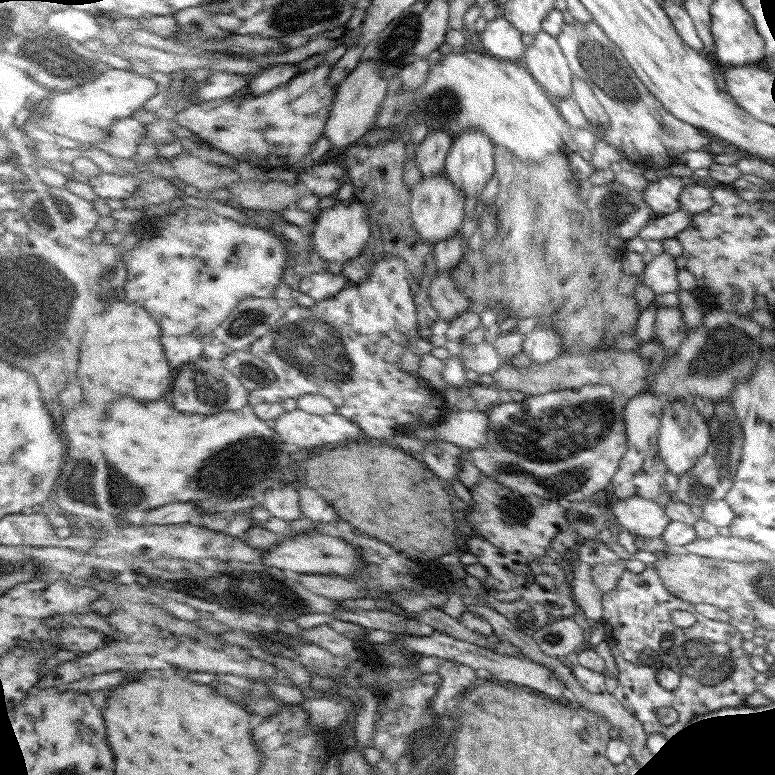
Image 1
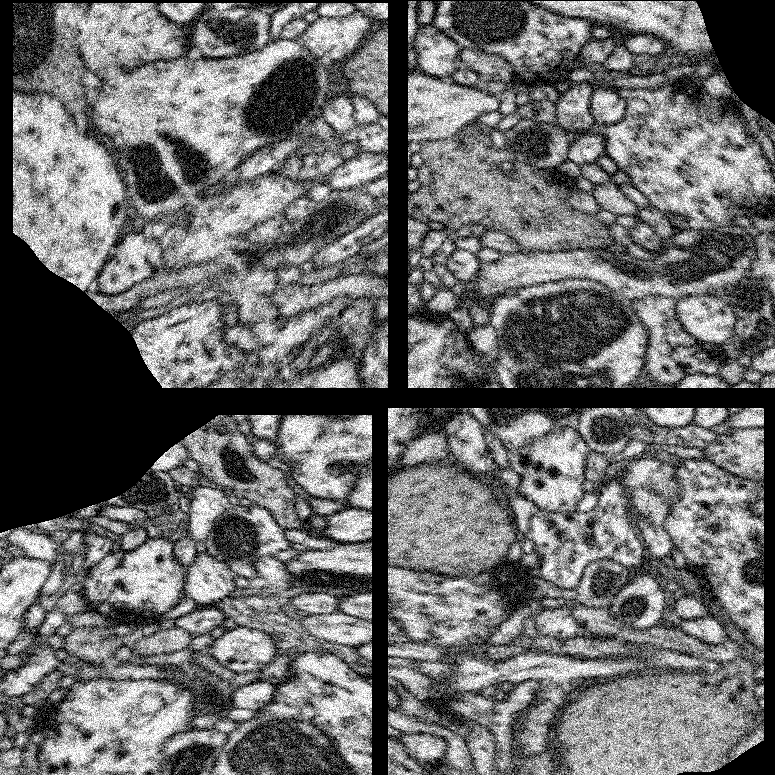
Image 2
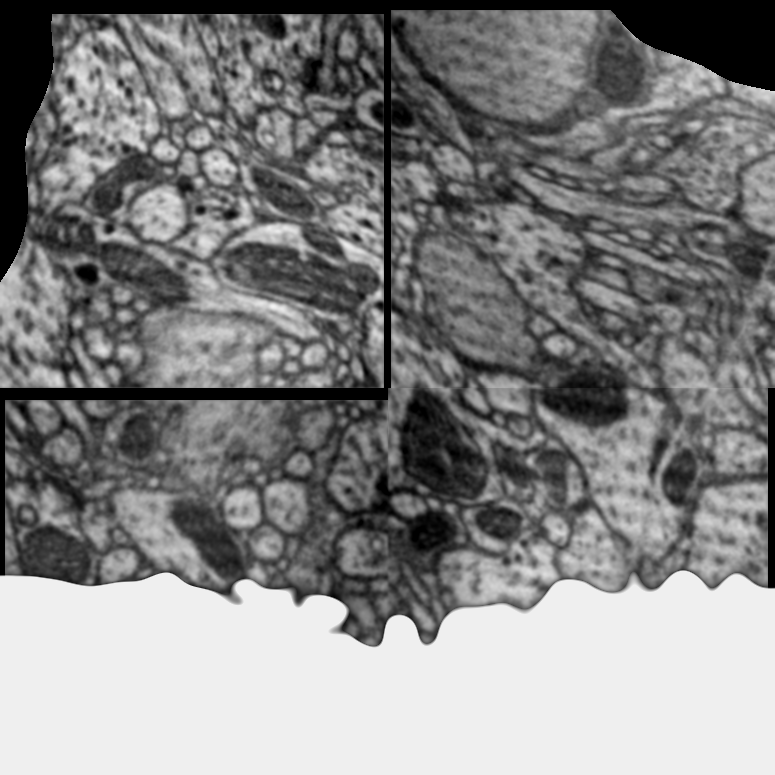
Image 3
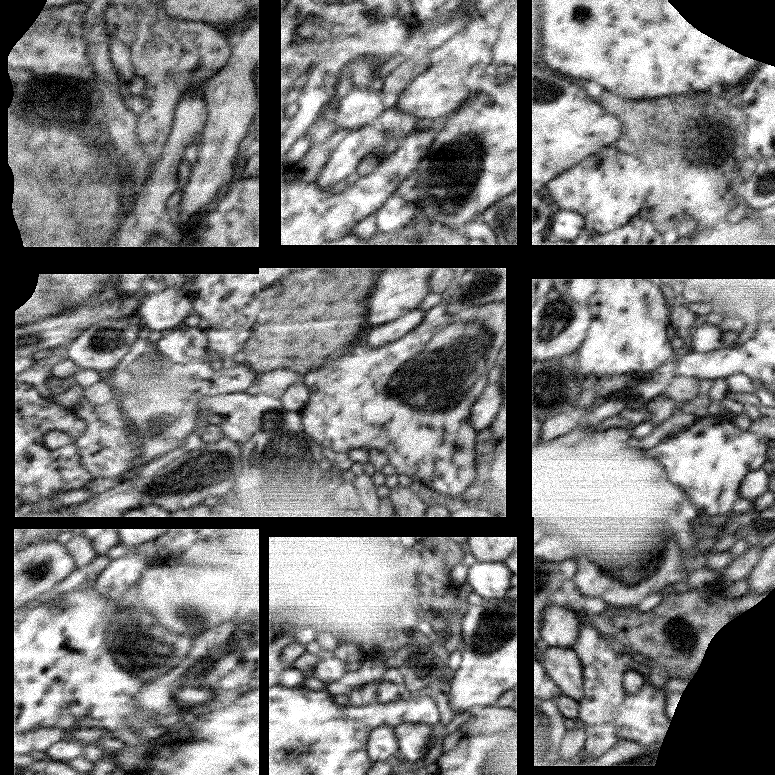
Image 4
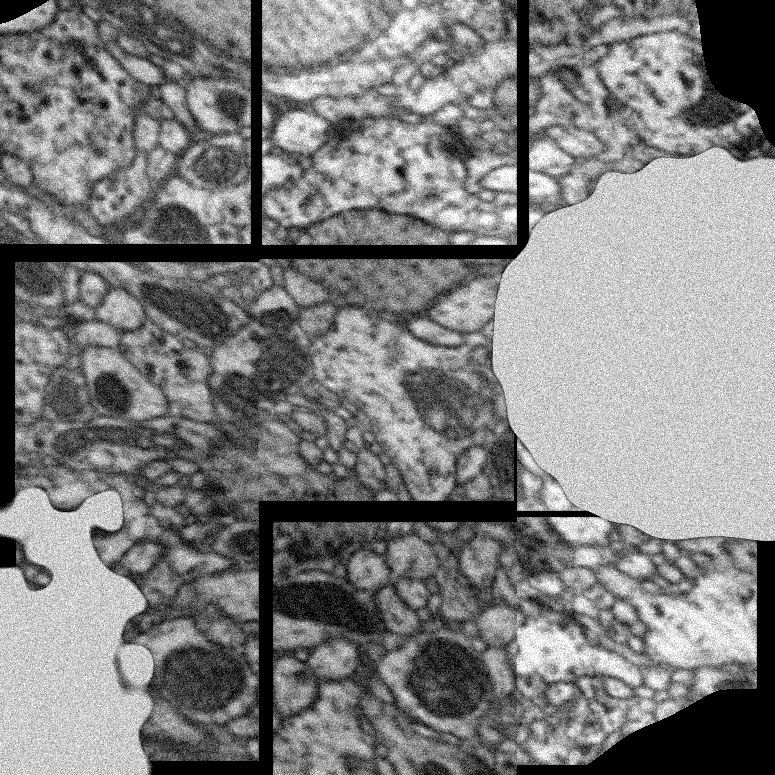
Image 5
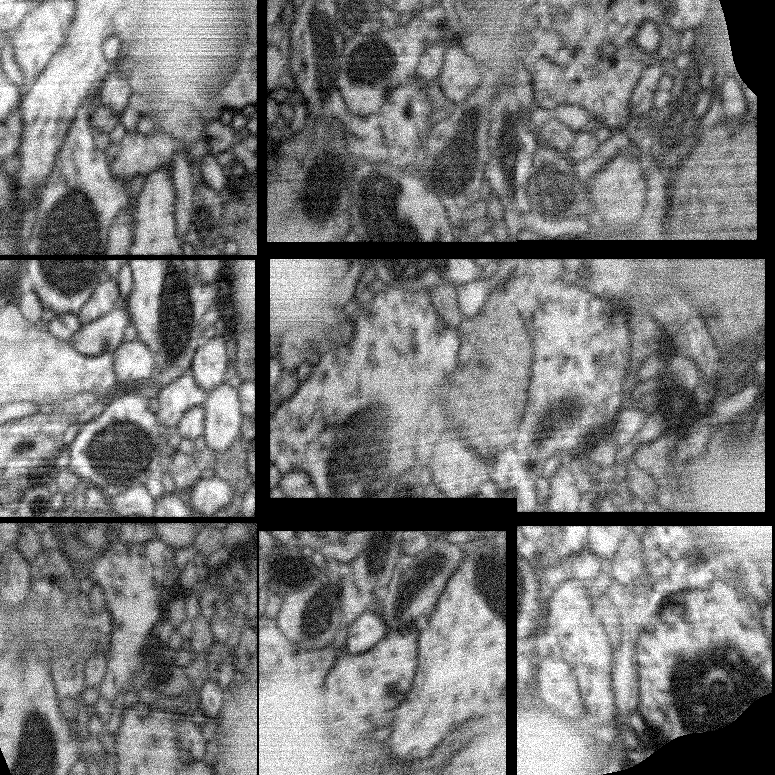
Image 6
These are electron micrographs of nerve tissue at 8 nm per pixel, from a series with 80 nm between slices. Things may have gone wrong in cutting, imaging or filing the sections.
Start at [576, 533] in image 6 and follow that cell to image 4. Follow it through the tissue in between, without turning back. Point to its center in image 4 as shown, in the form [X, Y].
[348, 154]

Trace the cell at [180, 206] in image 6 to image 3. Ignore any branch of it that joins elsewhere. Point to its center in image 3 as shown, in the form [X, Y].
[4, 309]

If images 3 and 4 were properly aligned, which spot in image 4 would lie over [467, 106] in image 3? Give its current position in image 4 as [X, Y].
[102, 283]

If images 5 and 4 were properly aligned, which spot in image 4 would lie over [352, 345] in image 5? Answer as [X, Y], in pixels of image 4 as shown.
[330, 396]

